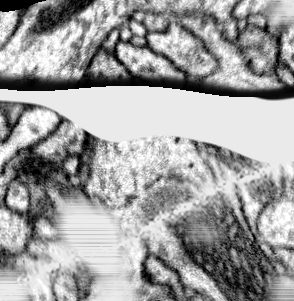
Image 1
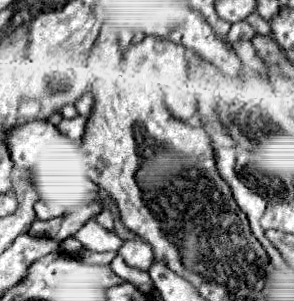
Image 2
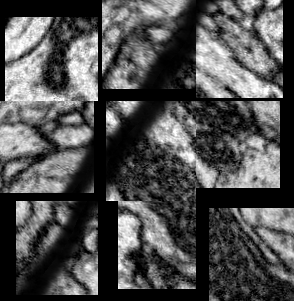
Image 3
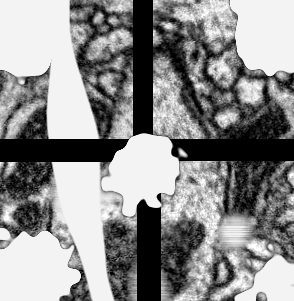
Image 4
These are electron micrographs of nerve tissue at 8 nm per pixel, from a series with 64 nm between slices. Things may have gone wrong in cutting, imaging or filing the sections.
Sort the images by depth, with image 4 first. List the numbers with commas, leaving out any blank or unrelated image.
4, 1, 3, 2

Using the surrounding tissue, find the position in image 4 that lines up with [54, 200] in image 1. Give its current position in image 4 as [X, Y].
[262, 182]

